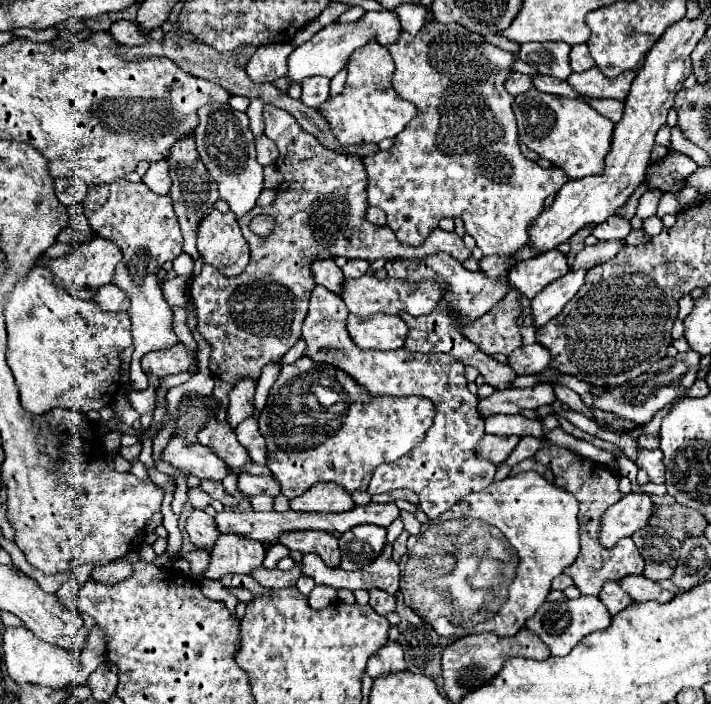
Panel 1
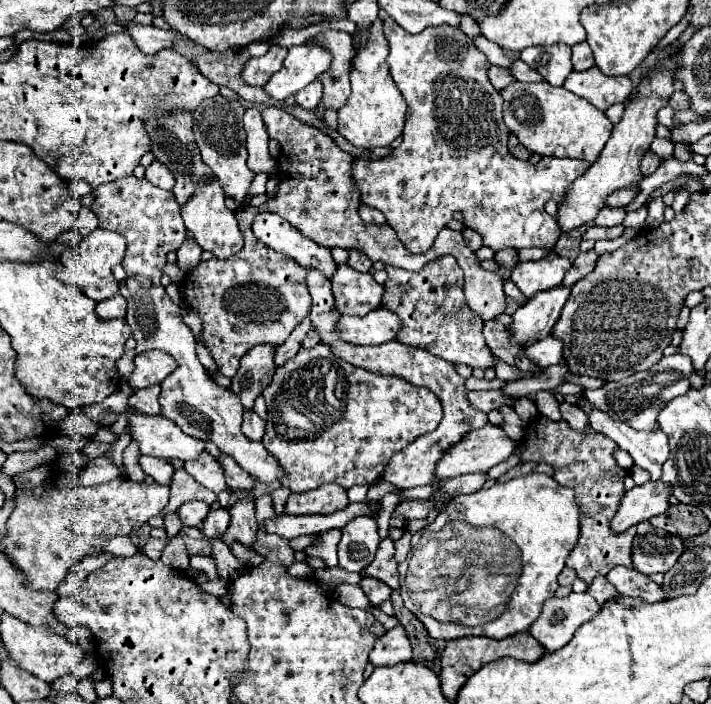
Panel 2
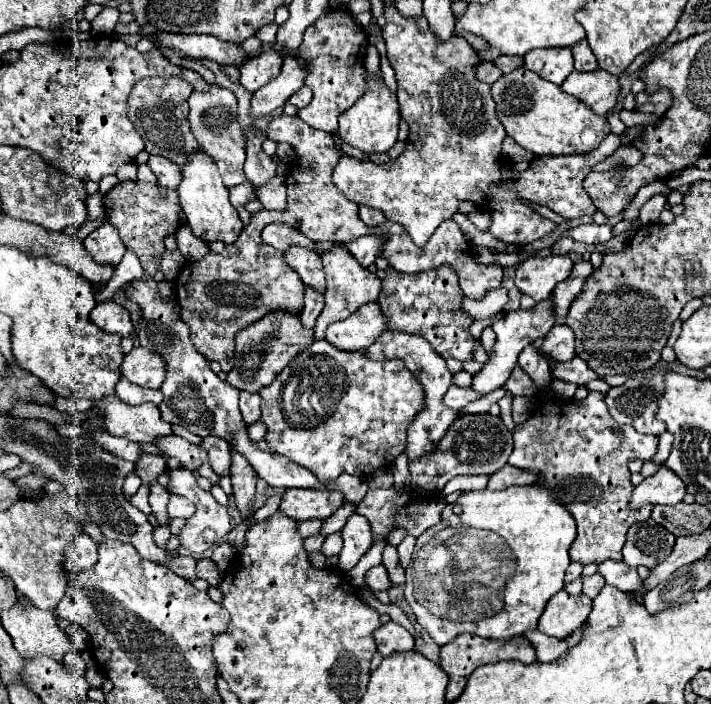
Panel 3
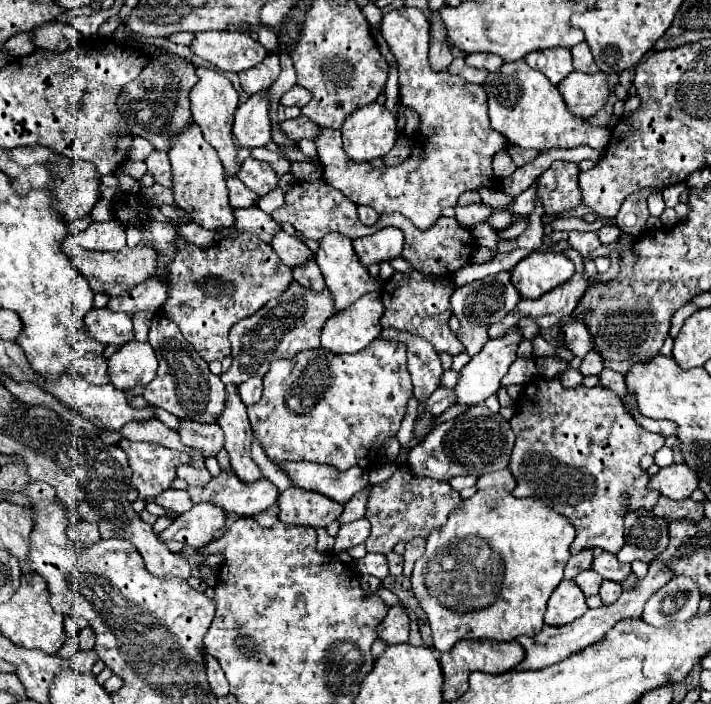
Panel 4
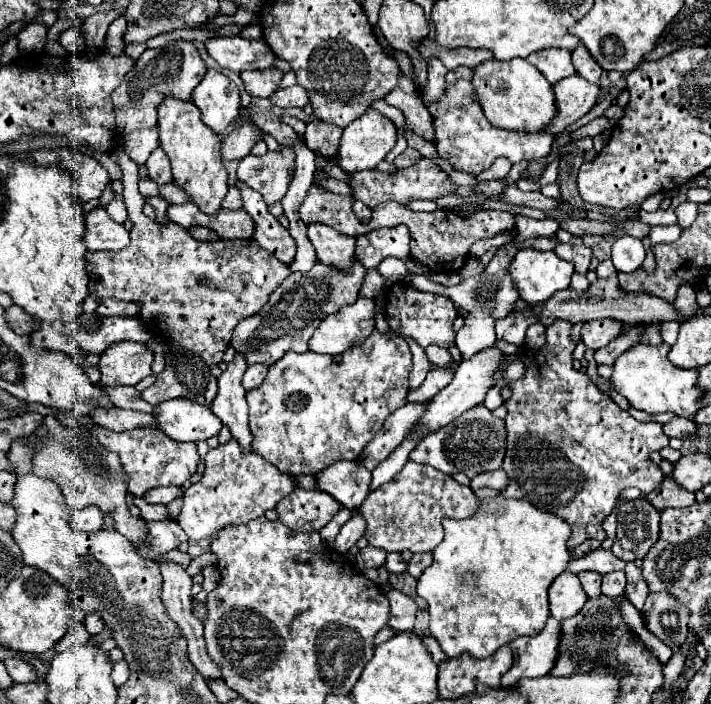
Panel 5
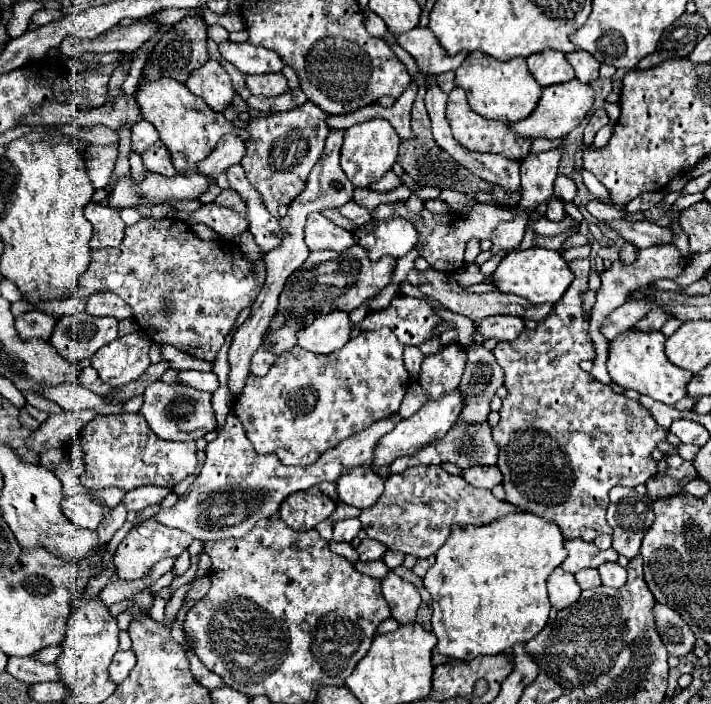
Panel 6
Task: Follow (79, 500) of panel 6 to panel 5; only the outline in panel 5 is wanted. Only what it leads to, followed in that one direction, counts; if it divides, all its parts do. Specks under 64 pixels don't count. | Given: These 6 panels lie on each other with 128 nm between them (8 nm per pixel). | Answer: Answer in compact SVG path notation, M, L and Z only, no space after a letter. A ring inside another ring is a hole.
M86 506L70 514L70 526L80 532L94 532L104 526L104 518L96 506Z

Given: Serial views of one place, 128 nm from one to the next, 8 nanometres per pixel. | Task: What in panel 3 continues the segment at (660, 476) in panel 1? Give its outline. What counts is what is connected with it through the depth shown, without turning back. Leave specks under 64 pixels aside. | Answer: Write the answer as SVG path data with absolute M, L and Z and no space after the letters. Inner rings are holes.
M662 432L662 434L660 434L656 456L654 456L654 458L650 458L654 464L658 464L658 466L664 466L666 458L670 456L670 446L672 446L672 440L674 440L674 438L672 438L668 432Z

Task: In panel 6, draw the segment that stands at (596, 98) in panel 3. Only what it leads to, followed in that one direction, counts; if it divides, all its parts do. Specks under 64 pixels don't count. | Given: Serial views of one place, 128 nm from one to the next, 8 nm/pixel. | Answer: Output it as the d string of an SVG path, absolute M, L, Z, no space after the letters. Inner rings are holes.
M572 78L564 84L554 84L542 90L542 98L538 102L538 108L524 120L510 124L512 130L516 130L522 136L530 136L530 138L562 138L568 132L572 132L588 114L588 110L594 104L594 90L590 84L580 84L580 80Z

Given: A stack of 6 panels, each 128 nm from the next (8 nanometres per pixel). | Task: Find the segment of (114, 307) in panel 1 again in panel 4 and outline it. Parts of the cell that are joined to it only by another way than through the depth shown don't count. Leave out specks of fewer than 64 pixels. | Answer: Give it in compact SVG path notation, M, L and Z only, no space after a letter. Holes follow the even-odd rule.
M92 308L86 314L86 330L102 344L126 344L134 338L130 316L108 308Z

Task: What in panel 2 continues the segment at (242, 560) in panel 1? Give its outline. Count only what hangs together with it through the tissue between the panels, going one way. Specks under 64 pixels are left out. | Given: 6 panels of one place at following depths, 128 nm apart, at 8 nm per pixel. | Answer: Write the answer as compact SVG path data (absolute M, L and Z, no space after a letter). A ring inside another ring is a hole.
M240 494L240 502L234 504L230 508L232 514L232 522L228 526L228 530L224 532L222 540L224 544L230 548L234 542L240 542L246 548L252 548L256 542L256 532L258 532L258 524L256 524L256 514L254 514L254 502L244 498Z

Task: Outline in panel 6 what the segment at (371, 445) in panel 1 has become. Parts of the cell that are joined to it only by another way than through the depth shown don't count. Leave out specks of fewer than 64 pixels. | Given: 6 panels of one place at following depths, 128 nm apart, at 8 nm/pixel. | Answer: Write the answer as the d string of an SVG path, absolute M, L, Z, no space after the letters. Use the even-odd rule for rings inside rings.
M390 328L360 332L356 338L350 338L342 350L328 356L316 356L296 346L278 356L266 376L248 376L240 400L234 404L234 414L240 418L256 452L272 452L286 466L310 466L342 440L368 428L376 420L398 412L408 386L408 372L404 368L402 352L404 346L400 340L396 340L396 336L392 336Z

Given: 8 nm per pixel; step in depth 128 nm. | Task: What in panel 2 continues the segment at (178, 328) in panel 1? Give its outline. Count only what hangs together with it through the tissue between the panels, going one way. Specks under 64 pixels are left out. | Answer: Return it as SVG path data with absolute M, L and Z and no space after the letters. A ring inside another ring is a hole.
M180 534L176 538L170 538L166 548L162 550L162 558L160 560L164 560L164 564L168 564L172 568L178 568L182 572L190 568L190 564L188 564L190 556L188 556L188 550L186 550L184 540L182 540Z

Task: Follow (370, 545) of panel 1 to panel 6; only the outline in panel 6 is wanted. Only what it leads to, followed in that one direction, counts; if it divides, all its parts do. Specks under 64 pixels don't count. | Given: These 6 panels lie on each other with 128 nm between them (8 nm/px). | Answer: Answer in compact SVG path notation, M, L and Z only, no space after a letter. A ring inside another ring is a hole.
M358 518L336 522L334 524L334 540L336 542L352 542L360 530L362 530L362 526L360 526Z

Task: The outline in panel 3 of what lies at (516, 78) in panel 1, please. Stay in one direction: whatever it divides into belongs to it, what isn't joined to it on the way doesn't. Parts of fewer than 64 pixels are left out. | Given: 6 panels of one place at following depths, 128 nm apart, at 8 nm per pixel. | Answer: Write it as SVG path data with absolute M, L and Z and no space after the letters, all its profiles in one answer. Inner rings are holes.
M482 62L482 64L476 68L476 76L478 76L480 82L494 84L494 82L502 76L502 72L500 72L500 68L496 68L494 62Z

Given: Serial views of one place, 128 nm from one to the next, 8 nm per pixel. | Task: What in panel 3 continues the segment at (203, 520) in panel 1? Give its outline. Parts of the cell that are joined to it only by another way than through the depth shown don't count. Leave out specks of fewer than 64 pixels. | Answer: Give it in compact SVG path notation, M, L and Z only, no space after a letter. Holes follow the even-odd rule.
M170 496L168 502L168 516L170 518L188 518L194 512L194 504L182 496Z

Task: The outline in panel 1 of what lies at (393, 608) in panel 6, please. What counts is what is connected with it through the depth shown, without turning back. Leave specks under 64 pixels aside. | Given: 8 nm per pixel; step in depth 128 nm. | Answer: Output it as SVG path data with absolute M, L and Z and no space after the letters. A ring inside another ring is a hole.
M388 642L386 646L382 646L370 660L368 660L368 668L366 674L376 680L384 674L392 674L392 672L402 672L406 670L406 662L404 662L404 652L402 646L398 642Z

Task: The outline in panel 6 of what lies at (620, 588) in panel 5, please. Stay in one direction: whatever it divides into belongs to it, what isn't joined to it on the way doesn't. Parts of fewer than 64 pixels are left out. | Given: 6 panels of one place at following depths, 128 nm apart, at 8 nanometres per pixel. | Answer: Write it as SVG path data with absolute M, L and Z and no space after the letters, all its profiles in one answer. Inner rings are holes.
M602 564L598 572L600 572L604 586L622 588L626 584L626 570L620 564Z

